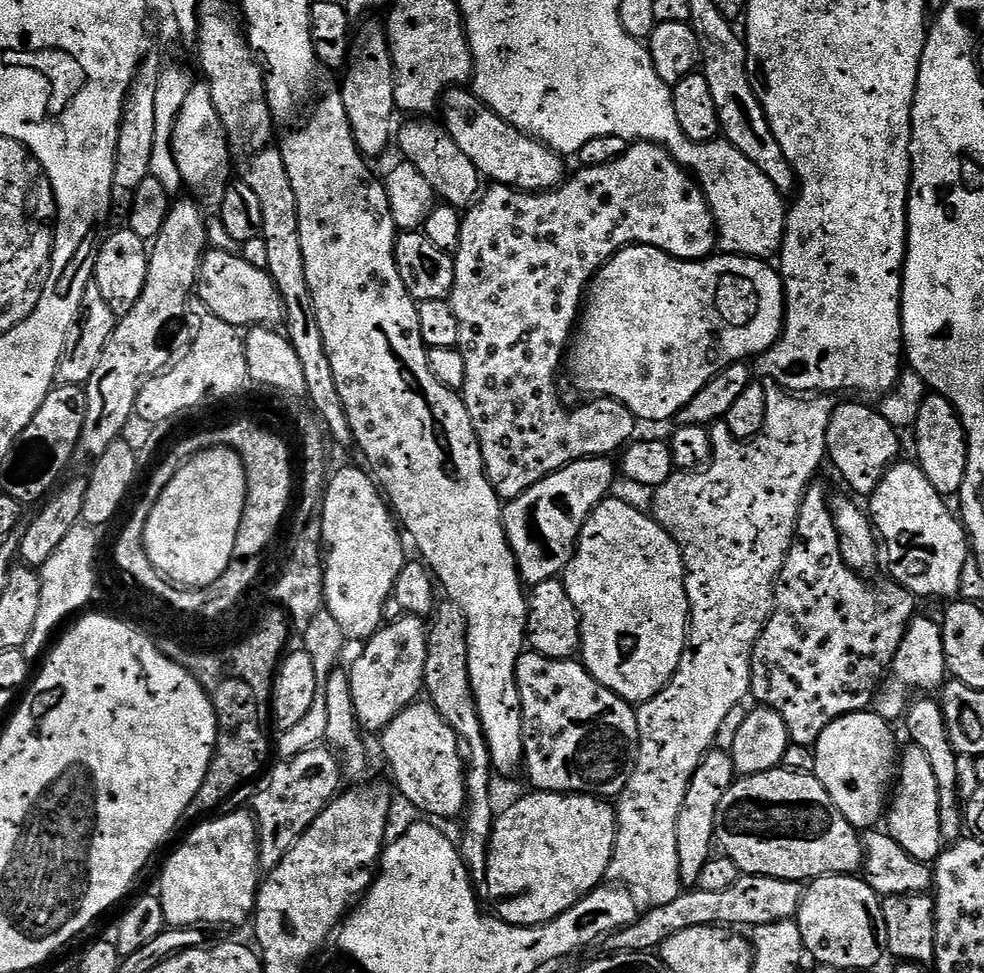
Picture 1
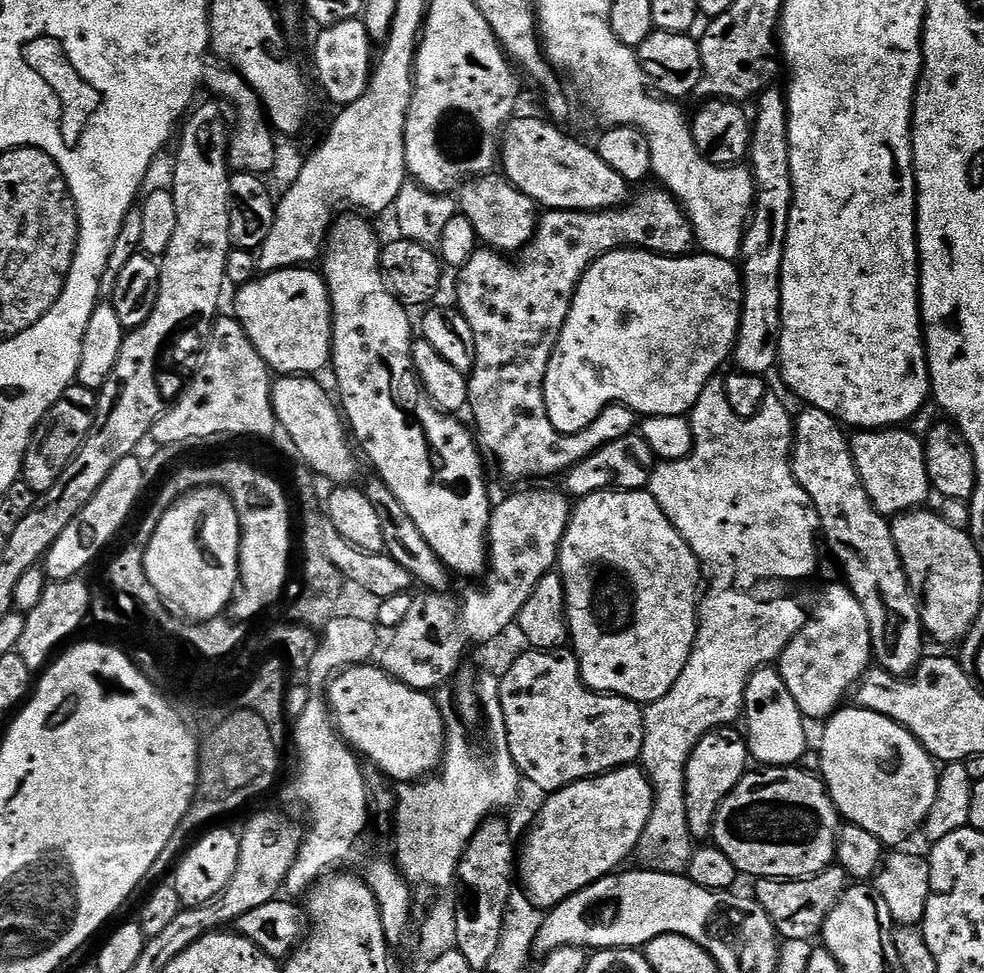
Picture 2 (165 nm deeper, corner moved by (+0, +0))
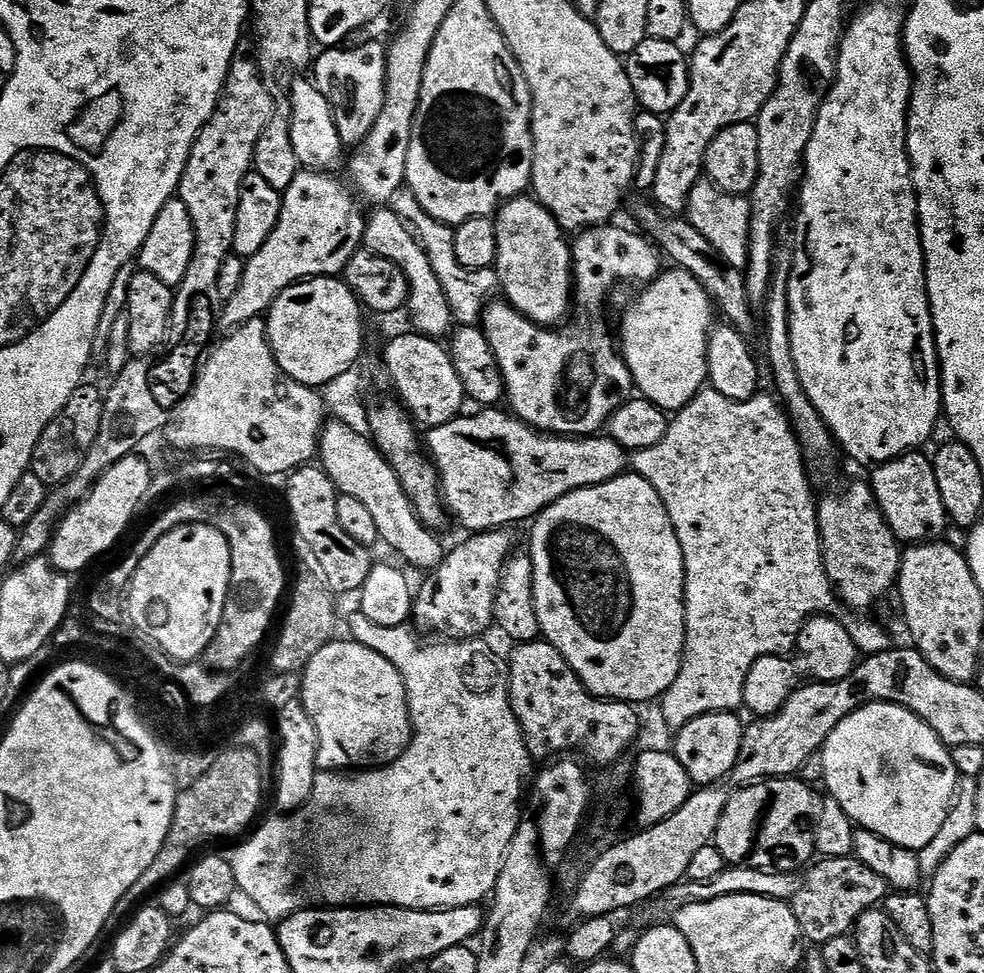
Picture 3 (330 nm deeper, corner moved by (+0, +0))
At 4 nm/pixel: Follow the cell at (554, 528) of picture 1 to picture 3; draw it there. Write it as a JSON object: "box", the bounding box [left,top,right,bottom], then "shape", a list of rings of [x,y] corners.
{"box":[412,530,514,640],"shape":[[[504,530],[477,532],[445,555],[444,561],[429,575],[432,577],[414,596],[412,615],[421,633],[436,632],[432,634],[445,640],[471,640],[483,637],[483,632],[493,627],[500,575],[514,552],[508,534]]]}

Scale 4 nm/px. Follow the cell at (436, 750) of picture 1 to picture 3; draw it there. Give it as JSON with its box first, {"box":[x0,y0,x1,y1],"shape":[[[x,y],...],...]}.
{"box":[299,638,412,770],"shape":[[[335,638],[314,654],[301,675],[299,700],[317,730],[316,767],[320,770],[371,770],[398,759],[412,740],[412,719],[402,674],[382,654],[351,638]]]}

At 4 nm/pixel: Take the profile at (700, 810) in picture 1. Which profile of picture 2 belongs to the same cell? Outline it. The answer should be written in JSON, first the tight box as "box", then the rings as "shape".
{"box":[684,727,749,842],"shape":[[[718,727],[713,732],[707,732],[698,742],[698,746],[694,746],[694,750],[688,755],[686,782],[684,783],[686,786],[686,822],[690,828],[693,841],[704,842],[711,837],[712,823],[716,817],[718,806],[727,798],[730,790],[734,790],[734,786],[738,786],[738,782],[746,775],[749,768],[748,742],[745,733],[739,727]]]}

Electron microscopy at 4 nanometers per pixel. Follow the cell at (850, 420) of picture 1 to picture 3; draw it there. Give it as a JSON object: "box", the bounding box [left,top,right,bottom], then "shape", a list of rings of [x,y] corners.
{"box":[871,451,950,546],"shape":[[[923,451],[907,452],[871,469],[872,493],[896,539],[908,546],[931,544],[950,528],[948,511],[942,506],[942,494],[938,494],[938,478],[934,478],[934,466]]]}

